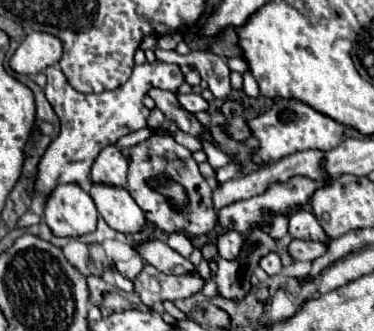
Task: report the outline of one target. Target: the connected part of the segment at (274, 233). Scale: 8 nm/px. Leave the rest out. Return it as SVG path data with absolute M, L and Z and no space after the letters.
M288 215L276 216L269 234L276 240L284 238L288 234Z

